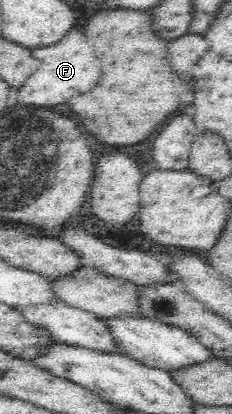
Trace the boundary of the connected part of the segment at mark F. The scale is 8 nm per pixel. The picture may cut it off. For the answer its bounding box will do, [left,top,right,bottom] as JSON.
[19,30,101,106]

